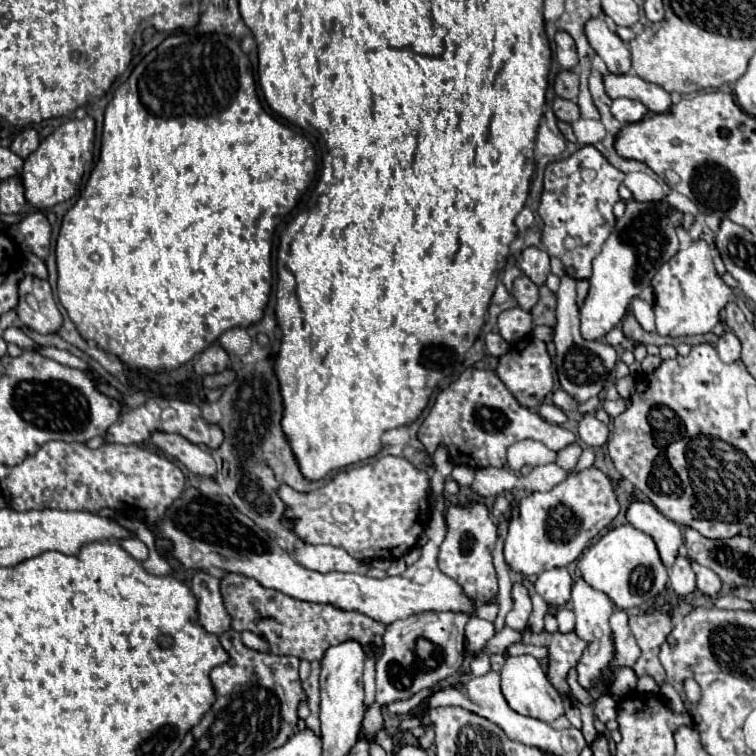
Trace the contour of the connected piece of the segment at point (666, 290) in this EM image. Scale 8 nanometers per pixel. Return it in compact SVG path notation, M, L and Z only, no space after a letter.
M696 241L668 259L654 275L652 287L656 293L656 331L658 335L666 337L710 333L712 327L720 321L718 315L724 303L734 301L734 291L718 277L714 269L710 247L706 245L706 241Z

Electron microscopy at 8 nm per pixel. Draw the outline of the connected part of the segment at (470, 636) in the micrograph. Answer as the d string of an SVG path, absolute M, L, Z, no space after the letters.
M472 617L468 623L466 623L466 629L464 629L464 657L472 657L474 653L482 651L482 647L486 645L488 639L492 639L496 635L496 629L490 621L484 621L484 619L478 619L478 617Z

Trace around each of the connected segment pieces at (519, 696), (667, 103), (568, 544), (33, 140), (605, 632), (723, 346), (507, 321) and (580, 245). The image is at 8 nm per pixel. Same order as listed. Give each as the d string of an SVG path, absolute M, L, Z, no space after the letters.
M520 655L520 657L508 657L502 671L502 693L508 701L508 705L520 713L520 715L528 715L546 723L552 723L554 719L558 719L560 715L564 715L564 707L562 701L558 697L558 691L552 687L552 683L546 679L542 667L538 665L538 661L532 655Z
M606 75L604 77L606 91L612 99L628 97L644 103L652 113L668 113L672 107L670 93L664 91L660 85L648 83L638 75Z
M592 465L576 475L568 475L568 479L558 483L550 491L544 493L536 491L518 499L518 511L512 515L508 525L508 535L504 539L506 563L524 577L536 577L552 567L566 567L572 561L576 561L580 553L590 545L590 541L616 519L618 511L620 511L620 503L616 499L616 493L610 485L610 479L600 469Z
M28 127L24 129L10 145L10 149L20 155L22 159L26 159L32 151L36 151L36 147L40 145L40 133L34 129L34 127Z
M578 579L572 587L572 611L576 613L576 629L574 633L586 641L586 649L576 665L576 671L578 671L578 683L584 687L584 689L592 689L596 685L602 685L604 683L604 671L610 671L610 677L614 675L614 669L612 669L612 661L614 661L614 655L616 655L616 647L614 647L614 633L612 633L612 627L608 623L612 611L614 611L614 605L612 601L588 587L582 579Z
M726 331L720 341L716 343L716 349L720 353L720 359L724 363L734 363L740 359L740 341L732 331Z
M514 307L498 315L498 333L508 343L518 343L532 333L532 317L528 311Z
M584 145L568 159L546 167L544 193L538 207L538 215L544 221L540 247L550 257L558 257L570 277L588 279L592 275L592 259L600 253L616 225L612 207L620 201L618 187L622 181L624 173L612 167L594 145Z

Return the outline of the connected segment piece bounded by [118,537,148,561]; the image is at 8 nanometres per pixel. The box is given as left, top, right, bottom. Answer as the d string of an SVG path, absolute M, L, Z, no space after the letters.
M132 537L132 539L122 539L122 541L118 541L136 561L144 561L146 557L148 557L148 549L146 549L146 545L140 541L140 539L136 539L136 537Z

